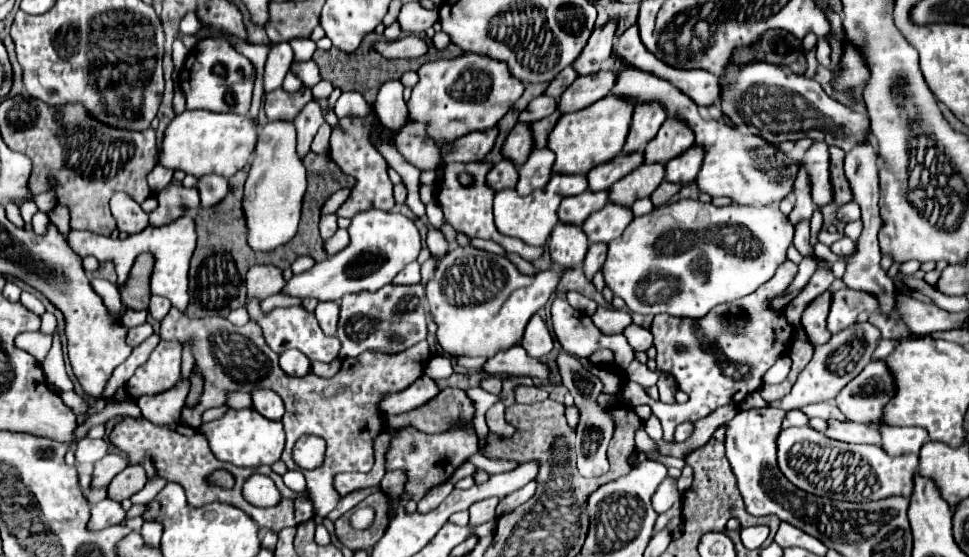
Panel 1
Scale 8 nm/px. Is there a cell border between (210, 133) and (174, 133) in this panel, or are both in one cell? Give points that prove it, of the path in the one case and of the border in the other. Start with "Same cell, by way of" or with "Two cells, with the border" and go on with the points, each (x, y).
Same cell, by way of (198, 139)

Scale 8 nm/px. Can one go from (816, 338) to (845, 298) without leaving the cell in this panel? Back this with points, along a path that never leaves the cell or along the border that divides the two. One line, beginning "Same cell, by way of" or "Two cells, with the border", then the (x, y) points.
Two cells, with the border (831, 334), (827, 328), (827, 318), (831, 307), (832, 293)

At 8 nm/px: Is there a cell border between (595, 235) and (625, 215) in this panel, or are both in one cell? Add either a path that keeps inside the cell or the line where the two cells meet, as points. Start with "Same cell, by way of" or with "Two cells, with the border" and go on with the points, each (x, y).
Same cell, by way of (596, 237)

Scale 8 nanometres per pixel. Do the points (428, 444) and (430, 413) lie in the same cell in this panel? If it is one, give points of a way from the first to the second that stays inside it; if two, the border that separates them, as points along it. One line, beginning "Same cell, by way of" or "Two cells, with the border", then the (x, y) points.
Two cells, with the border (395, 430), (411, 425), (420, 429), (420, 431), (436, 434), (437, 432), (447, 430), (447, 428), (457, 424), (457, 422), (471, 422)

